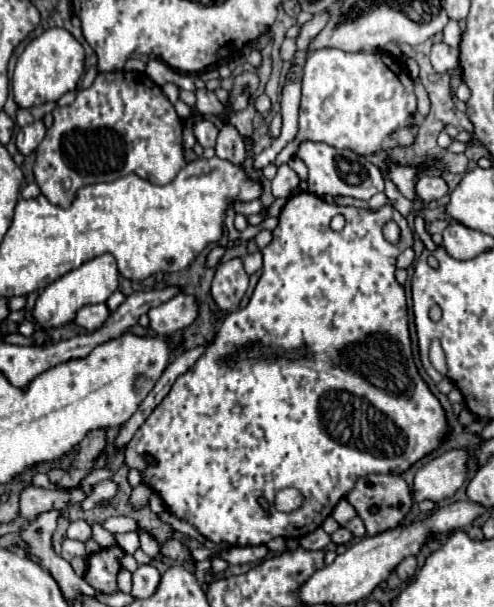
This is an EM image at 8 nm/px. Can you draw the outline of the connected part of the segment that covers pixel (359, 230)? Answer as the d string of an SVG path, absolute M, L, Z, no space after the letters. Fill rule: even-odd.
M299 192L287 200L279 214L279 224L273 230L273 242L261 250L263 254L263 274L255 286L255 292L249 300L249 304L229 316L225 316L213 344L207 348L207 352L195 362L189 372L177 378L171 392L165 396L165 400L151 412L151 416L143 422L143 426L135 432L133 440L127 444L125 450L125 464L129 468L137 468L143 476L143 480L165 500L169 512L177 516L179 520L185 520L189 524L195 524L197 530L215 544L229 544L229 546L259 546L267 544L275 536L283 538L301 538L313 530L317 530L323 520L333 512L335 504L353 488L355 480L367 474L385 474L385 472L405 472L411 464L421 460L425 454L433 452L447 432L443 408L439 400L429 392L427 384L419 376L413 358L411 358L411 338L409 338L409 318L407 318L407 304L405 304L405 290L395 280L395 260L397 256L413 246L413 232L407 226L405 216L401 216L391 204L381 206L379 210L373 208L355 208L355 206L337 206L325 202L321 196L315 196L311 192ZM343 214L345 216L345 228L341 232L333 232L329 222L333 216ZM395 220L401 228L401 240L399 244L389 244L383 238L383 224ZM145 458L155 458L153 462L147 462ZM293 486L299 488L305 496L305 504L293 512L283 514L273 508L275 494L285 488ZM263 496L271 508L269 512L263 510L257 502L257 498Z

